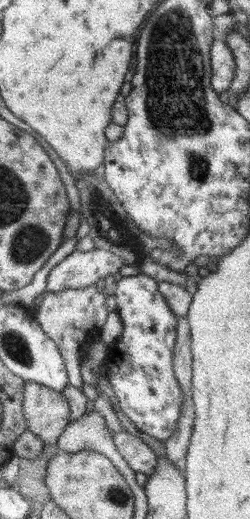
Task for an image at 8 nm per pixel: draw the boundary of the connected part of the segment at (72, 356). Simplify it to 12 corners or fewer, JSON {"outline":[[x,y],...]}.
{"outline":[[108,290],[46,292],[36,319],[56,342],[68,384],[100,338]]}

